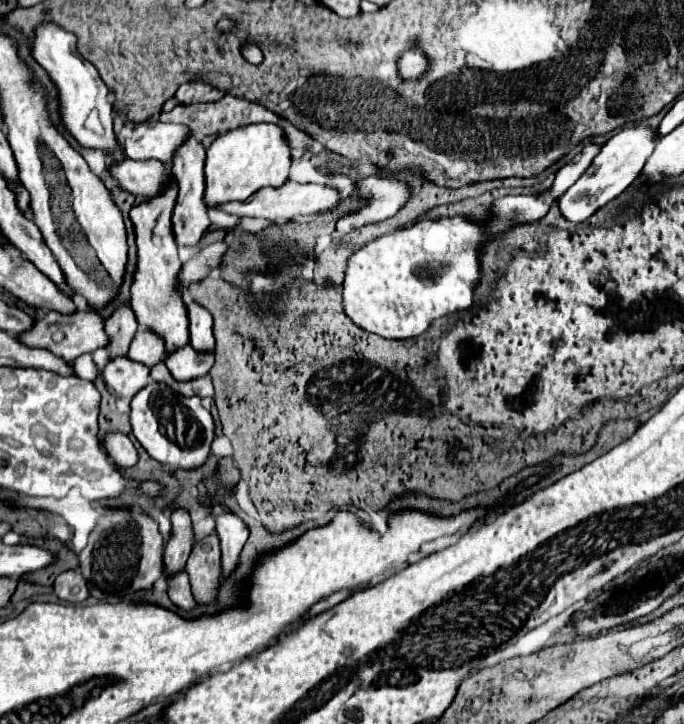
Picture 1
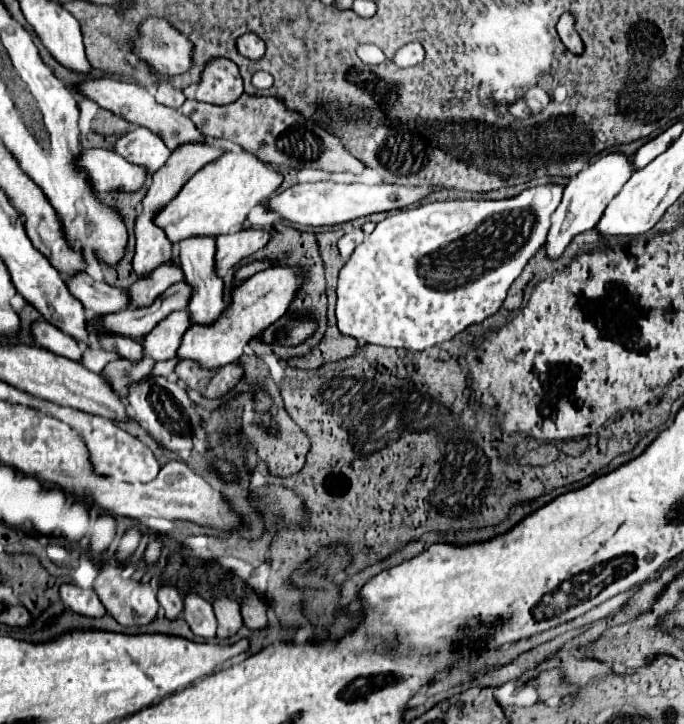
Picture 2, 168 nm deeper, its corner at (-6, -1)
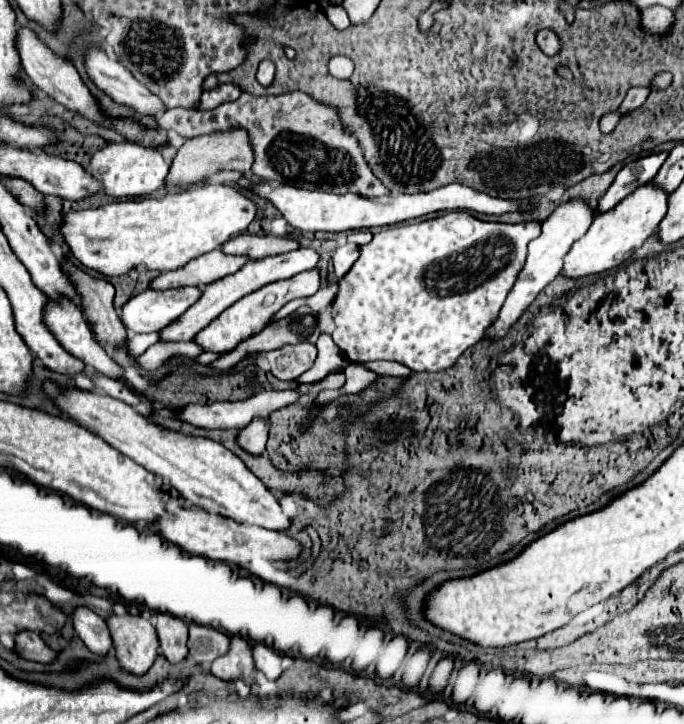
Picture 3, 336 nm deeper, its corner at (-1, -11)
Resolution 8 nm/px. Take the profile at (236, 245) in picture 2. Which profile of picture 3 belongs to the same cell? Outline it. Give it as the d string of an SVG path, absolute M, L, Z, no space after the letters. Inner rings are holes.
M239 233L237 237L229 239L221 245L225 255L245 255L249 259L263 259L269 255L281 255L297 249L299 243L289 237L271 237L271 235L251 235Z

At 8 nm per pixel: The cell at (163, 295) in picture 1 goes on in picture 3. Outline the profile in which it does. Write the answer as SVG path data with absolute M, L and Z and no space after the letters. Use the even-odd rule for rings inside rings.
M245 129L201 135L201 137L187 139L185 145L177 151L171 163L171 171L167 175L167 183L175 183L175 189L189 189L189 187L195 187L197 183L203 183L207 175L215 175L223 171L245 173L251 169L251 163L253 163L253 151L249 147Z

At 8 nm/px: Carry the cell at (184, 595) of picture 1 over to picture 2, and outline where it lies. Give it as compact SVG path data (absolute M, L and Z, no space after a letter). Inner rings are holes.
M188 593L184 599L184 619L196 637L202 637L202 639L216 637L214 609L208 601L198 597L196 593Z

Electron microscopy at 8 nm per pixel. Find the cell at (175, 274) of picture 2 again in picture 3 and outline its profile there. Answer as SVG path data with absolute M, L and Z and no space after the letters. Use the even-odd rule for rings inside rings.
M221 246L214 250L219 251L209 251L207 255L191 259L187 265L183 265L179 269L161 273L159 277L155 277L149 283L149 289L163 291L163 289L175 289L175 287L185 287L185 285L205 285L205 283L211 283L213 279L231 275L247 261L241 257L223 255Z

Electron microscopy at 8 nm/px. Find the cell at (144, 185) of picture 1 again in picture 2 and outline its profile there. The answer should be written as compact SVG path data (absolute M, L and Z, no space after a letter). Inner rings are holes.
M88 149L78 157L78 169L86 173L86 181L96 193L136 191L146 181L146 169L128 163L108 149Z

